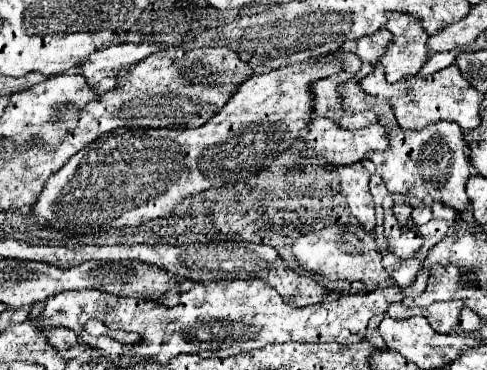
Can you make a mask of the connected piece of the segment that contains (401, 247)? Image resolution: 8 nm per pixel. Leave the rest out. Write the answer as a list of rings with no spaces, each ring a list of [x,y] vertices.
[[[384,216],[384,238],[386,238],[388,250],[402,260],[412,258],[422,248],[422,237],[411,230],[407,233],[400,232],[394,216]]]

